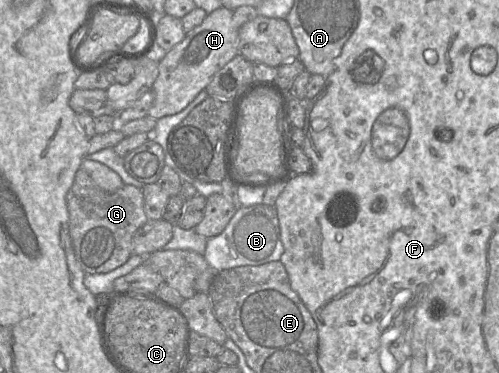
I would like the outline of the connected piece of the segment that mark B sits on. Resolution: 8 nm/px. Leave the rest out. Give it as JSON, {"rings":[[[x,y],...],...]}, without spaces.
{"rings":[[[261,203],[238,207],[225,229],[219,235],[207,239],[203,256],[210,268],[221,271],[244,265],[262,265],[278,261],[283,253],[284,246],[280,238],[275,206]]]}

